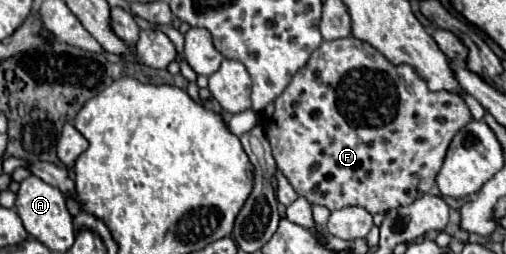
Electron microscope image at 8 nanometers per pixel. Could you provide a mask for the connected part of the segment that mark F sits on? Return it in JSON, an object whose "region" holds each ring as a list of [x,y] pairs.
{"region":[[[346,37],[346,39],[334,39],[334,41],[324,41],[312,55],[312,59],[296,73],[296,77],[290,81],[290,85],[282,91],[282,95],[274,101],[276,109],[272,119],[266,125],[266,137],[272,145],[274,159],[278,163],[278,169],[282,175],[288,179],[288,183],[294,187],[294,191],[302,197],[306,197],[314,205],[324,205],[330,211],[348,207],[348,205],[358,205],[368,209],[372,215],[390,211],[402,205],[410,205],[414,199],[420,199],[422,195],[430,193],[432,187],[436,185],[434,179],[442,167],[442,159],[446,157],[446,147],[450,145],[450,139],[466,125],[470,123],[472,115],[460,95],[454,95],[450,91],[430,91],[428,83],[416,73],[414,67],[410,65],[392,65],[380,51],[376,51],[372,45],[356,39],[356,37]]]}

